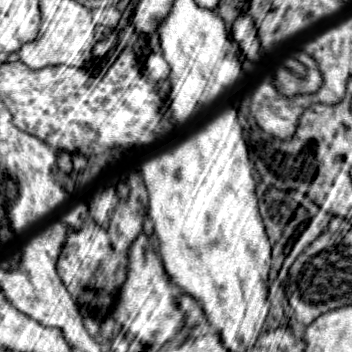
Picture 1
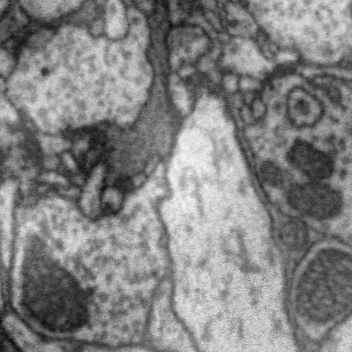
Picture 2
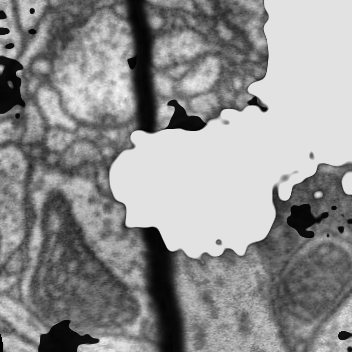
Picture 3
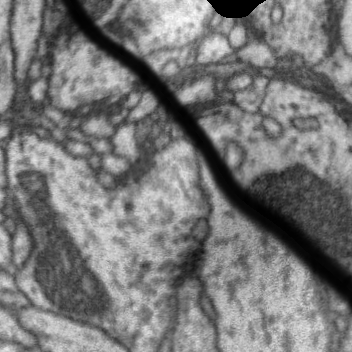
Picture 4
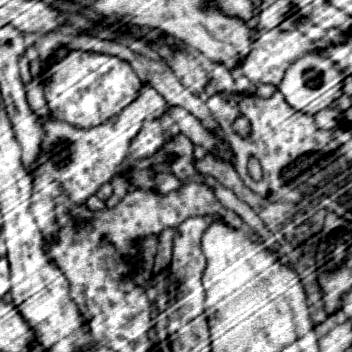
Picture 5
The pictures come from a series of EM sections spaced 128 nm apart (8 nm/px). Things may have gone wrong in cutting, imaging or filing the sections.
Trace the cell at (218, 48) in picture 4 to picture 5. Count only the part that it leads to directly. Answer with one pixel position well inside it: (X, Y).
(226, 82)

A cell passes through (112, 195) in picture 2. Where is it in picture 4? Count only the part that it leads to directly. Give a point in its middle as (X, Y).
(111, 165)

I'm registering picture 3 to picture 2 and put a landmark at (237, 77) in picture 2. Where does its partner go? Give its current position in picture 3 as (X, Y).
(216, 80)

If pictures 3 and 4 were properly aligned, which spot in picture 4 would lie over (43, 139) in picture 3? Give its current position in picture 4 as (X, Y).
(25, 137)

